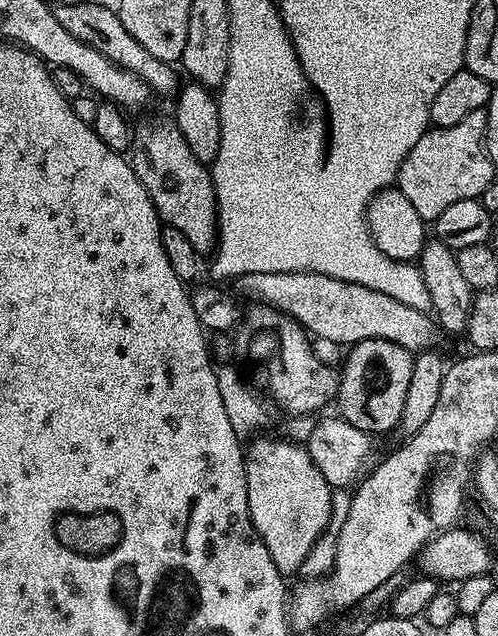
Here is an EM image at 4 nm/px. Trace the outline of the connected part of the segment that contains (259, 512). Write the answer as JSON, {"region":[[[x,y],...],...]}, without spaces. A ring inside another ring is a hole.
{"region":[[[256,440],[246,448],[246,482],[248,483],[248,513],[260,541],[270,550],[276,566],[283,576],[295,575],[312,547],[324,532],[329,531],[332,520],[332,495],[334,489],[318,470],[303,443],[291,444],[288,440]]]}

